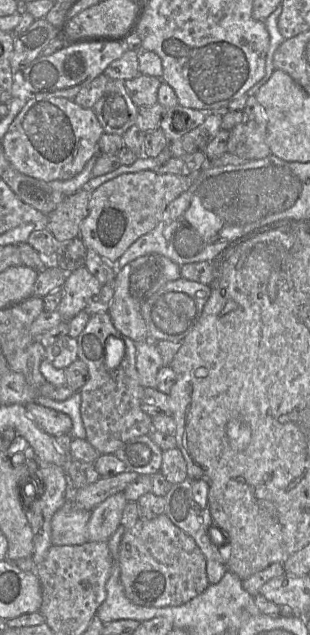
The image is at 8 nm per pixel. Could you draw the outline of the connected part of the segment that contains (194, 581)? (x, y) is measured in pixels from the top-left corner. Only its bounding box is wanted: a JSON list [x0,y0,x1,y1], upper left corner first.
[119,512,210,606]

